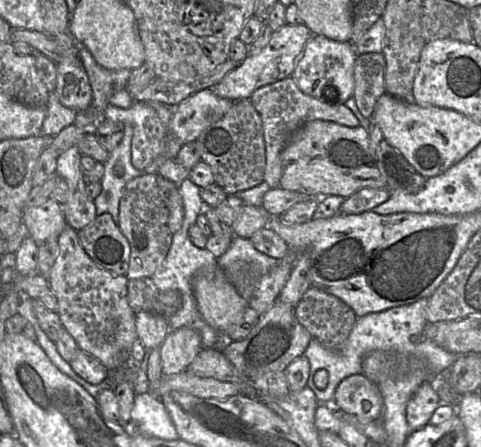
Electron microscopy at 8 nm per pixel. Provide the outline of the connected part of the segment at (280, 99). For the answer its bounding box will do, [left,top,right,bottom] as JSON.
[249,77,360,189]

